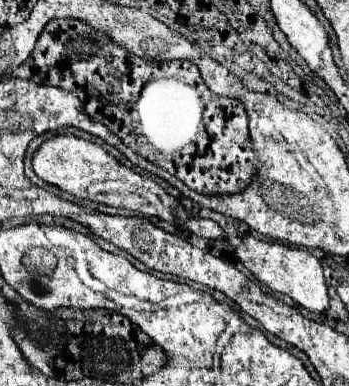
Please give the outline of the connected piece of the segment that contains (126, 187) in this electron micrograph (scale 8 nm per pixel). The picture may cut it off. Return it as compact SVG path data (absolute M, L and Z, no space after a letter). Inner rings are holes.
M54 135L48 137L32 157L34 173L62 191L72 193L80 199L90 199L96 203L104 203L118 209L128 209L135 214L148 217L160 217L170 223L186 225L194 235L204 239L224 239L224 229L214 223L212 219L194 219L184 215L184 207L177 199L168 195L164 189L158 187L156 181L134 173L130 167L118 163L112 155L108 155L98 143L86 141L72 135Z

